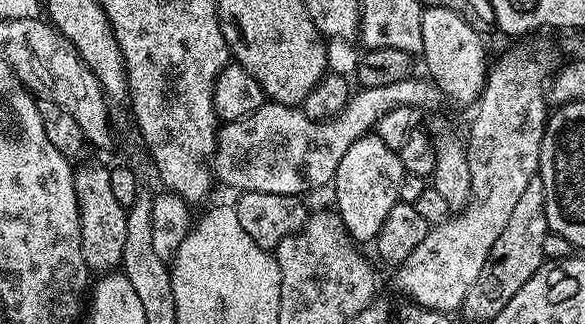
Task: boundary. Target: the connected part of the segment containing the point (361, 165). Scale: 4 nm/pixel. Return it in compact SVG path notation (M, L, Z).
M378 134L357 138L357 142L353 142L349 150L345 150L345 158L341 158L341 166L337 166L333 181L334 207L352 240L371 242L379 235L379 231L385 226L385 220L389 218L389 210L400 203L399 191L404 175L398 151L387 146Z

